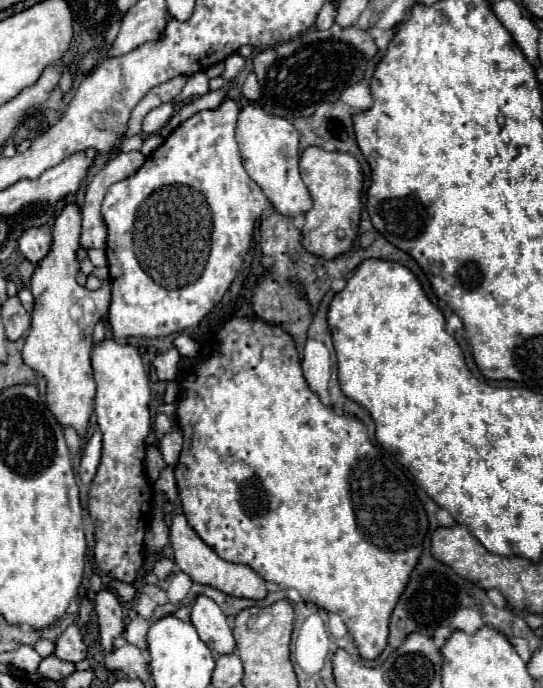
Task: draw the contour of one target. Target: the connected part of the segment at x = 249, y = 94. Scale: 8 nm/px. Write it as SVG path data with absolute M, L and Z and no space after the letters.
M250 73L247 80L245 80L243 84L243 95L245 95L245 99L247 99L247 101L251 101L251 103L260 98L261 88L259 87L259 82L257 81L257 77L254 73Z

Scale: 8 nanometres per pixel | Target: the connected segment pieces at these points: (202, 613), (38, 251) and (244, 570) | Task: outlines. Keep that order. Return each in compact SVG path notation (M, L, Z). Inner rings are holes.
M199 595L191 607L191 623L197 629L201 641L217 655L229 655L235 649L235 639L225 613L215 601Z
M27 229L21 239L19 239L19 251L33 263L39 265L39 261L43 261L47 257L47 253L51 251L51 231L47 229Z
M175 515L173 517L173 525L169 531L169 541L173 545L175 551L175 563L179 565L179 569L183 573L187 573L195 583L201 585L209 585L215 587L227 595L233 597L245 597L245 599L265 599L267 597L267 583L247 565L237 565L237 563L229 563L225 559L221 559L187 523L185 515Z

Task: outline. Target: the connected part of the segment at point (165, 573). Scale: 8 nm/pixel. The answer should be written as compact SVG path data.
M159 559L153 567L153 573L157 575L157 579L167 579L173 573L173 561L171 559Z

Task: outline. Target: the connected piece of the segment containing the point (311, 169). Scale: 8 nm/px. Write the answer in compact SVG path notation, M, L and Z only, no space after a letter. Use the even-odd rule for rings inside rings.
M307 147L301 155L301 177L313 197L313 209L305 215L303 227L303 247L323 259L335 259L347 253L357 237L361 221L361 191L363 191L363 171L355 157L341 151L325 151L321 147ZM343 231L345 237L337 233Z

